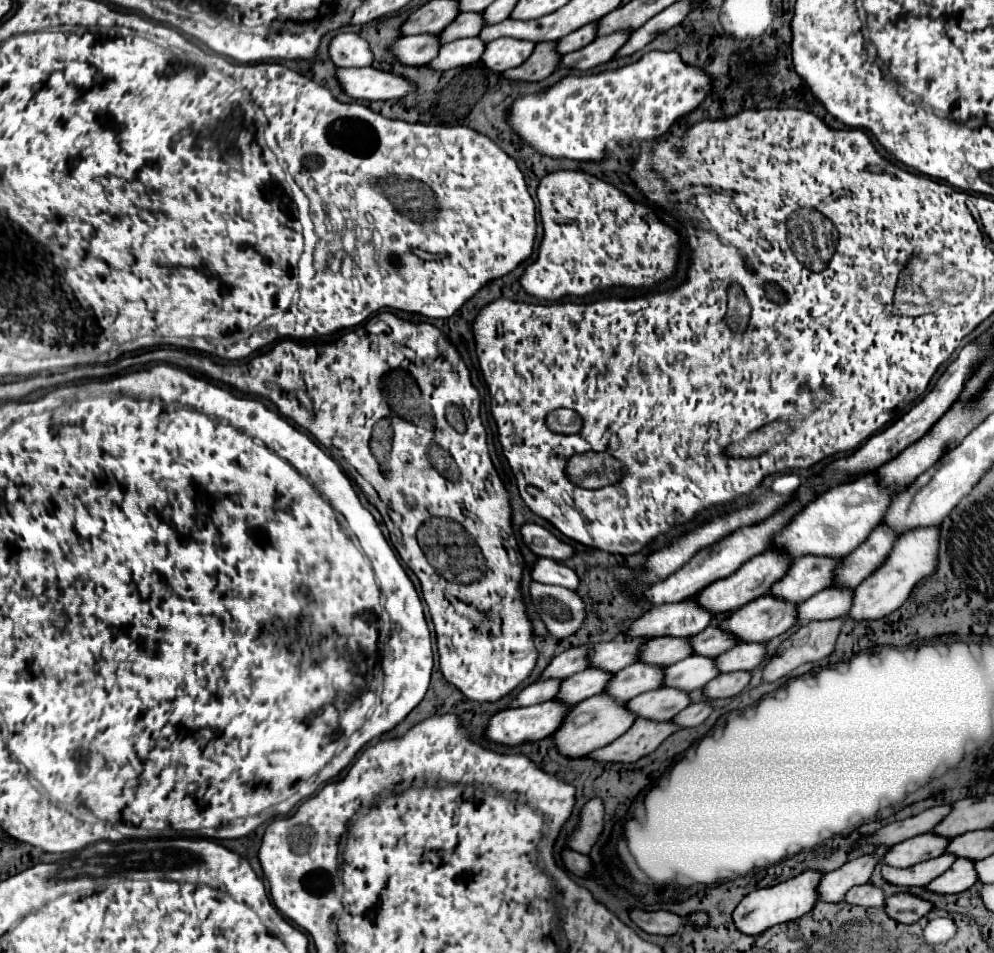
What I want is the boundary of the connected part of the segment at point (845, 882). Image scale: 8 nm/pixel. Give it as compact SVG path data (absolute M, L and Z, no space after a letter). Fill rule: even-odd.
M882 846L882 850L876 850L874 854L866 854L860 858L854 858L850 862L846 862L842 868L824 874L818 892L820 892L820 900L824 902L840 902L844 900L844 894L858 884L866 884L876 868L876 864L882 862L882 854L886 854L886 850L890 850L888 846Z

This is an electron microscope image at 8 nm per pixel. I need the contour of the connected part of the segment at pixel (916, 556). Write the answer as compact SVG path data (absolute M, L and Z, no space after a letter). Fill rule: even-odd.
M940 524L924 526L914 532L910 530L910 534L902 534L902 538L898 538L886 562L854 590L854 604L848 616L854 620L880 620L890 612L898 610L908 600L916 584L934 576L938 568L938 538L940 538Z

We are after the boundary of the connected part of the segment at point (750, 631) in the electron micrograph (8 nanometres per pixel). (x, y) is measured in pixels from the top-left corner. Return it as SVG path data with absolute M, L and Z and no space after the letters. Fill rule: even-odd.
M770 594L748 602L740 610L740 614L732 614L726 622L720 624L720 628L732 632L740 642L768 642L798 622L798 604L786 606L786 602L770 598ZM740 620L742 628L746 628L746 636L744 630L738 628ZM738 632L742 632L742 636Z

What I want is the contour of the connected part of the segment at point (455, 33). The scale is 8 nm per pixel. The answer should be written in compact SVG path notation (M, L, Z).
M462 12L458 18L440 32L442 42L452 42L466 36L478 36L484 30L486 22L482 22L482 12Z

